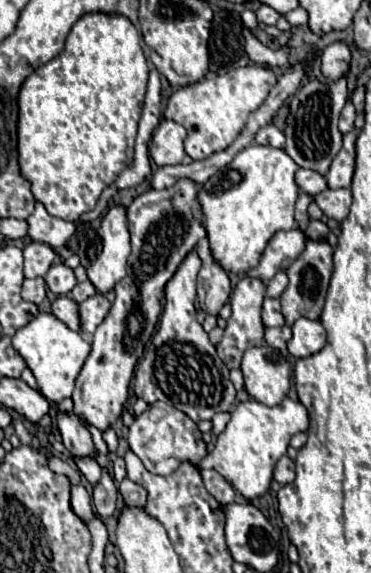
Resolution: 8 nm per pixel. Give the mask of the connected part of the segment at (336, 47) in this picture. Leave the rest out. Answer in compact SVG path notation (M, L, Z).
M335 42L329 44L323 54L321 54L321 74L331 80L337 82L339 78L343 78L349 72L351 66L351 50L347 48L347 44L343 42Z

